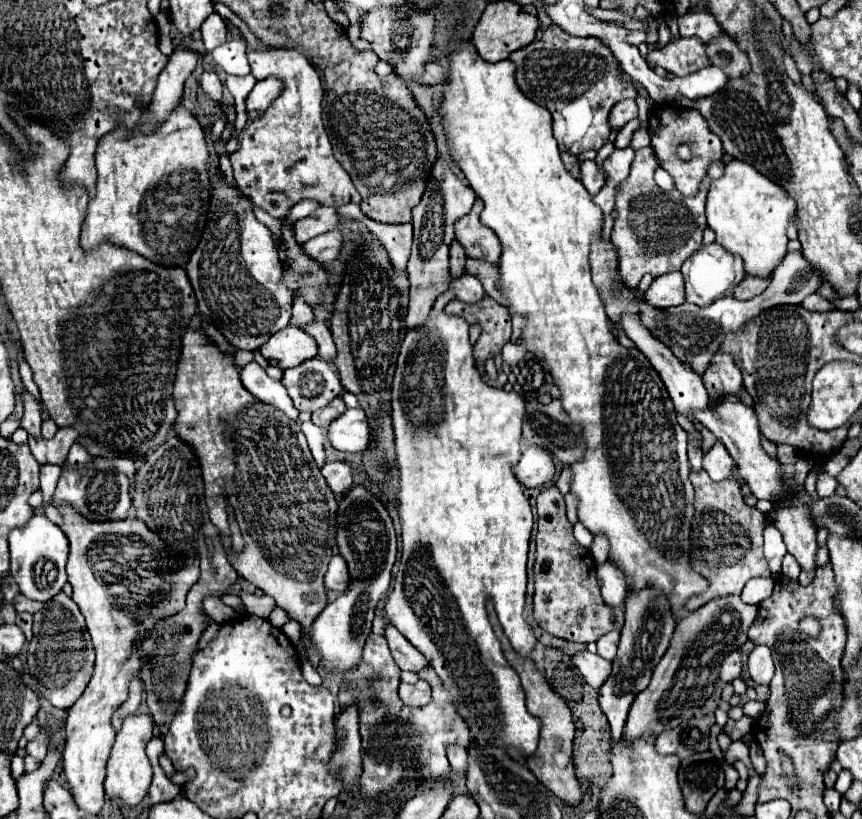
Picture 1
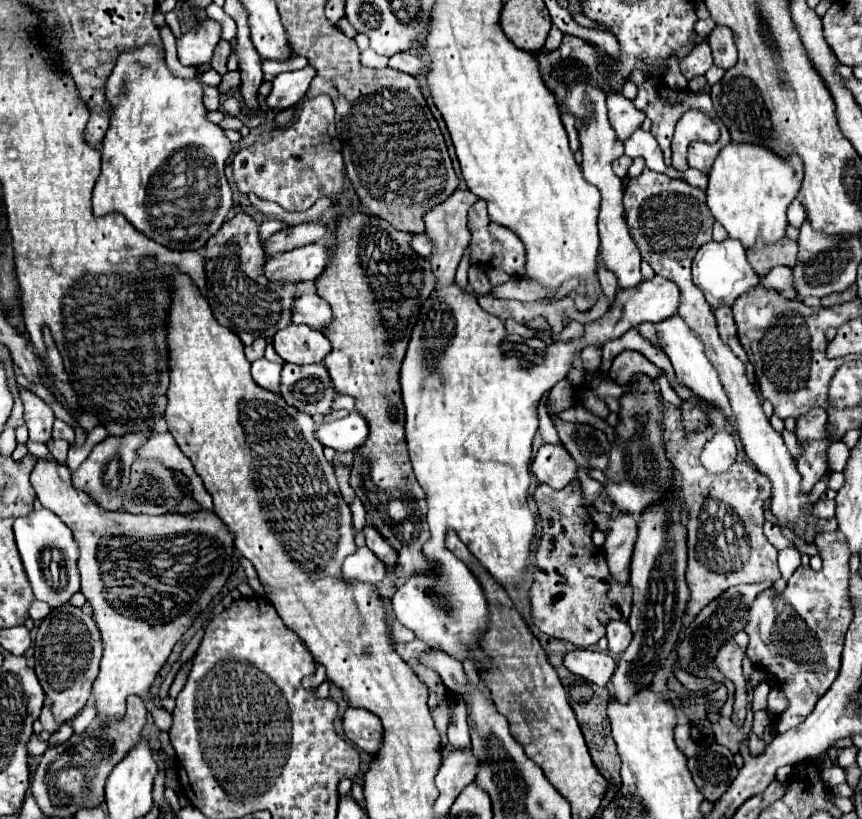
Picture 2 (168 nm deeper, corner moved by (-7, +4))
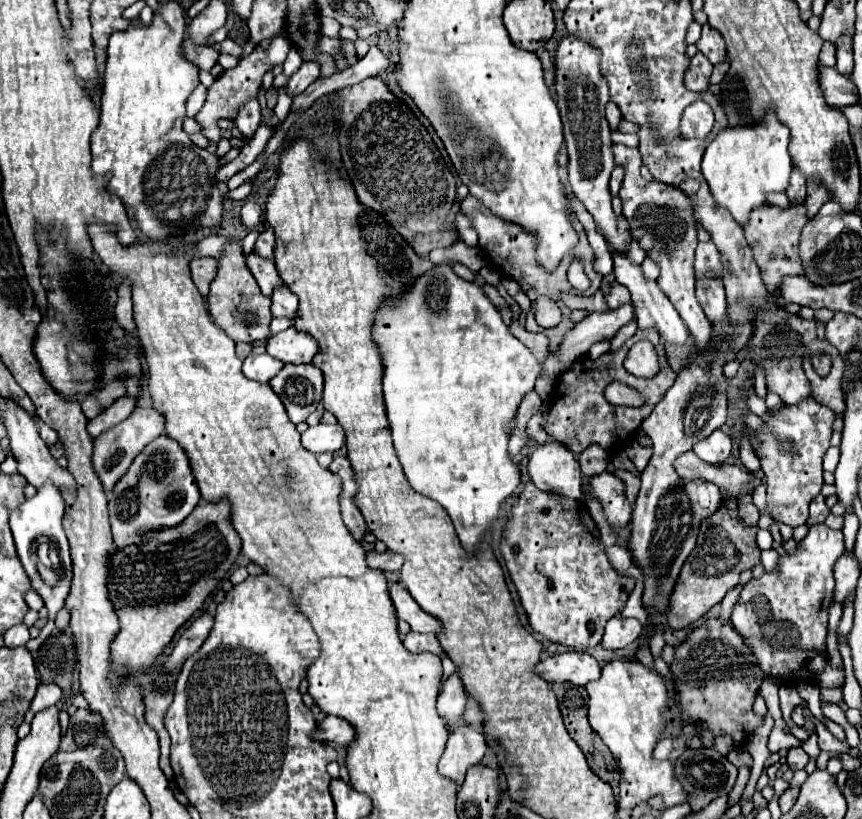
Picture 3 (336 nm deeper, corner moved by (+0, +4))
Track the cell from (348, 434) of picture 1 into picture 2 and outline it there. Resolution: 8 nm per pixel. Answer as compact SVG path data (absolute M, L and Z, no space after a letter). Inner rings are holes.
M350 412L346 418L340 418L334 422L324 422L316 430L318 442L338 452L356 450L358 446L364 444L366 436L368 436L368 426L358 412Z

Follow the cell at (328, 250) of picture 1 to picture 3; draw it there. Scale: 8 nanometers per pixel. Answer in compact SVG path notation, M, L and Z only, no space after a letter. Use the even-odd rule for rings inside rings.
M249 254L247 256L247 266L251 270L251 274L255 276L261 292L265 296L271 296L275 288L281 288L285 286L285 282L279 278L279 270L275 266L275 260L269 260L269 258L261 258L257 254Z

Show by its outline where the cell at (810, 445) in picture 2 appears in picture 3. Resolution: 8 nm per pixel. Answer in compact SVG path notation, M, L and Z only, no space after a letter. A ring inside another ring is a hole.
M815 400L801 402L799 406L785 406L777 414L767 412L765 422L771 430L757 432L759 438L763 438L763 454L757 456L767 478L767 504L777 522L785 522L793 528L807 522L809 502L823 486L821 460L829 448L833 418L833 410L817 404Z

